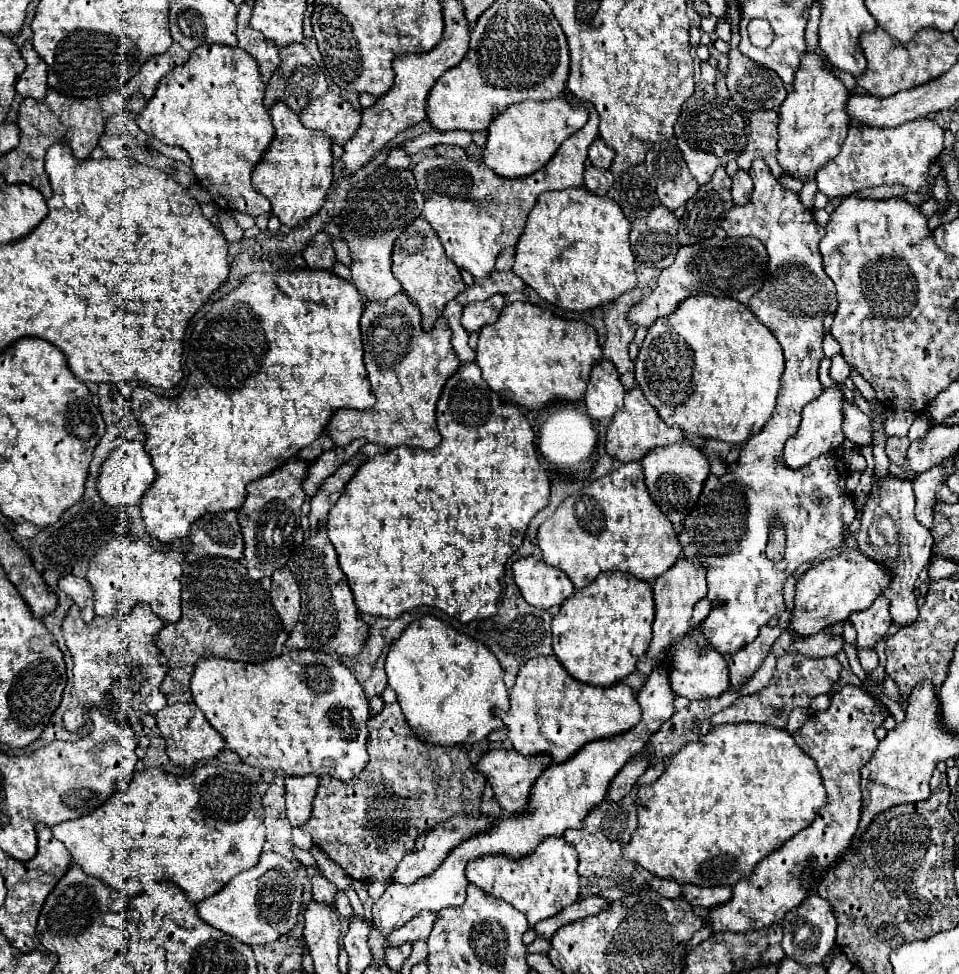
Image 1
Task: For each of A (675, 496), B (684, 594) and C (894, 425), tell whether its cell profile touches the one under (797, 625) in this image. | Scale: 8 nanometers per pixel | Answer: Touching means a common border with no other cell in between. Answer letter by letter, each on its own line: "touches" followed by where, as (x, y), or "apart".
A: apart
B: apart
C: apart

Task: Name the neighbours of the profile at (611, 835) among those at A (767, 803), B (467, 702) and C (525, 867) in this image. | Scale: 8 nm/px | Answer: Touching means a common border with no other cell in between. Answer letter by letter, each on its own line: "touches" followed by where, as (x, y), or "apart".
A: touches (634, 830)
B: apart
C: touches (571, 846)

